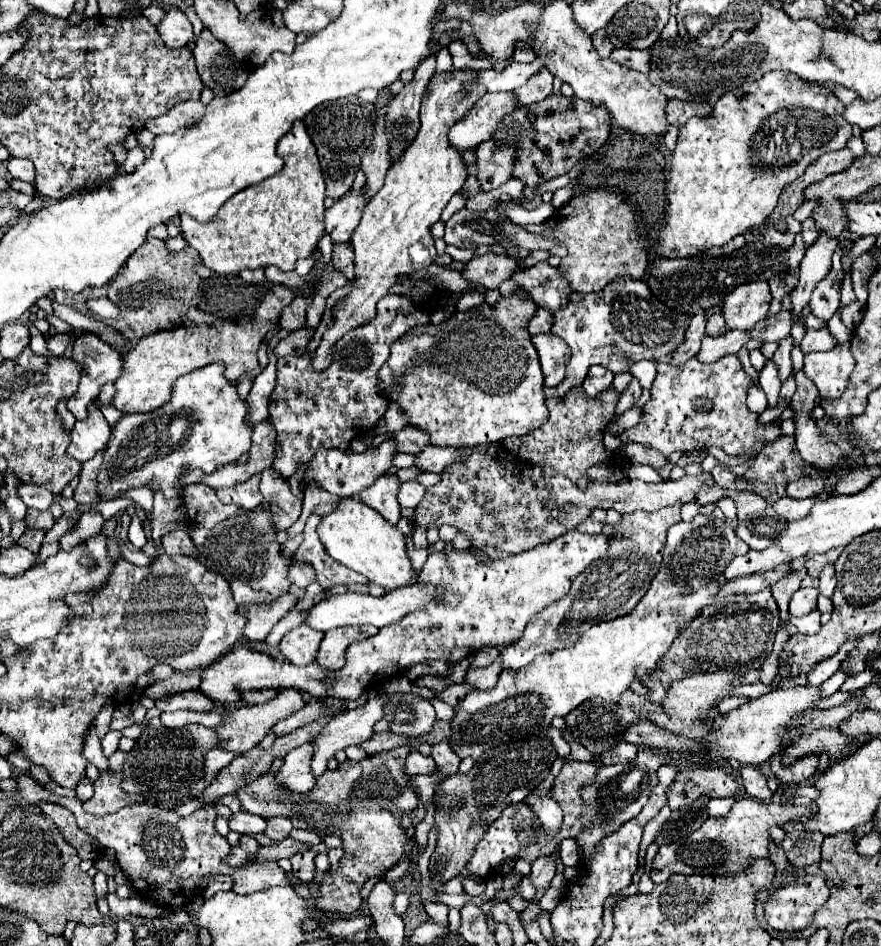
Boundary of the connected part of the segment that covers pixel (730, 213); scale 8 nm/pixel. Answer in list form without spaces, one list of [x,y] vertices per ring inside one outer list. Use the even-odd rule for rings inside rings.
[[[774,70],[770,71],[770,73],[765,73],[764,77],[760,81],[756,81],[756,83],[744,83],[744,85],[732,89],[730,93],[722,95],[718,99],[718,103],[714,105],[712,115],[708,115],[708,117],[692,117],[686,125],[680,127],[680,133],[678,133],[678,143],[676,143],[676,149],[674,149],[668,185],[666,185],[666,203],[668,203],[666,205],[666,225],[664,225],[662,233],[660,233],[660,249],[658,249],[658,253],[662,257],[690,257],[690,255],[694,255],[698,251],[706,251],[710,247],[720,247],[720,245],[728,243],[732,237],[742,235],[748,227],[764,223],[764,219],[776,207],[778,195],[784,189],[784,185],[788,185],[796,177],[800,177],[804,173],[804,169],[814,159],[818,159],[820,155],[846,147],[852,133],[850,133],[850,123],[844,121],[844,115],[842,115],[844,109],[846,109],[844,103],[840,103],[840,99],[832,91],[828,91],[826,87],[806,83],[806,81],[796,77],[795,74],[787,71]]]

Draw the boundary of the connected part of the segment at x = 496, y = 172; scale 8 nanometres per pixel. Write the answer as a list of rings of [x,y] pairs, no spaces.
[[[488,139],[476,147],[476,159],[482,191],[496,189],[512,179],[512,159],[516,159],[516,151],[512,151],[512,147],[504,147],[504,143],[496,143],[496,139]]]

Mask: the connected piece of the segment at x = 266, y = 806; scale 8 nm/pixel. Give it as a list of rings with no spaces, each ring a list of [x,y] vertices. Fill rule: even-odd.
[[[396,747],[392,751],[382,751],[382,753],[376,753],[376,755],[370,755],[362,761],[350,761],[346,759],[344,763],[338,765],[338,769],[334,771],[326,771],[322,775],[322,787],[318,785],[312,793],[292,793],[292,791],[286,791],[286,787],[282,787],[280,783],[276,783],[276,777],[272,773],[264,773],[260,775],[256,781],[252,783],[246,783],[244,787],[240,787],[238,791],[238,801],[242,805],[244,811],[248,813],[256,813],[256,815],[262,815],[264,819],[270,819],[270,817],[286,817],[292,821],[292,825],[296,829],[302,829],[302,827],[310,827],[312,831],[320,833],[320,835],[338,835],[344,839],[344,859],[340,861],[340,867],[336,873],[326,873],[322,877],[322,883],[320,883],[320,889],[318,889],[318,895],[314,899],[314,905],[324,911],[330,911],[330,913],[344,913],[344,915],[350,915],[354,913],[362,899],[360,899],[360,889],[362,885],[370,879],[370,877],[376,877],[376,875],[384,875],[392,865],[400,863],[402,859],[408,859],[404,855],[404,845],[410,841],[404,833],[404,829],[400,829],[400,817],[398,813],[400,811],[410,811],[410,809],[416,809],[418,807],[418,797],[416,793],[412,791],[410,783],[408,783],[408,775],[404,773],[404,759],[410,751],[406,747]]]

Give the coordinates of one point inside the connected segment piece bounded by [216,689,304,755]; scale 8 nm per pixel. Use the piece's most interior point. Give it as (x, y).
(246, 726)

